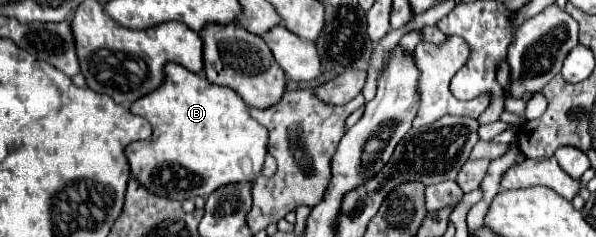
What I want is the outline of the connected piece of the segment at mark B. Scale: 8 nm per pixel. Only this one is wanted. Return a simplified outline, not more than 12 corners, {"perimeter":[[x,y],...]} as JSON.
{"perimeter":[[167,63],[131,103],[131,177],[175,201],[253,183],[267,129],[235,91]]}

